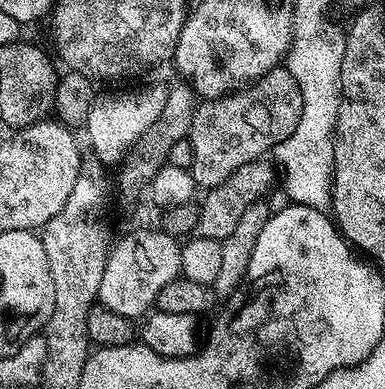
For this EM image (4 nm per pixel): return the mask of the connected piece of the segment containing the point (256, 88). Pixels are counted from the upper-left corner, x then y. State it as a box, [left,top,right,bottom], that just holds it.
[189,76,295,190]

